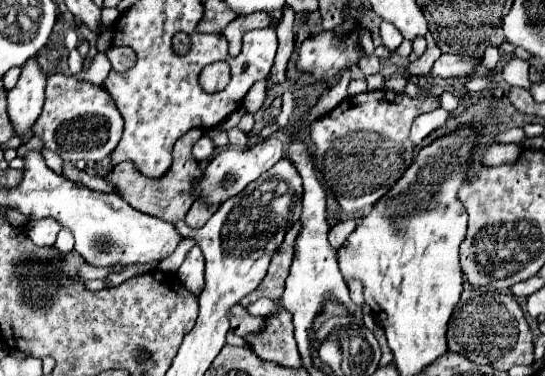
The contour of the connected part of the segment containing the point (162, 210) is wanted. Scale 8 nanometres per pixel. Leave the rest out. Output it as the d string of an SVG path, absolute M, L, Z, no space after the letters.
M191 129L187 131L183 137L177 139L175 147L173 147L173 163L171 167L167 169L167 175L159 177L159 179L151 179L151 177L145 177L145 175L139 175L139 171L135 171L133 163L119 163L119 167L113 167L111 173L107 173L103 179L107 183L111 183L119 195L131 205L135 207L137 211L141 213L147 213L163 219L163 221L169 221L169 223L176 224L177 221L185 219L193 199L191 199L191 185L189 181L191 179L197 179L201 177L201 169L199 169L199 163L193 159L191 155L191 145L203 135L201 129Z

